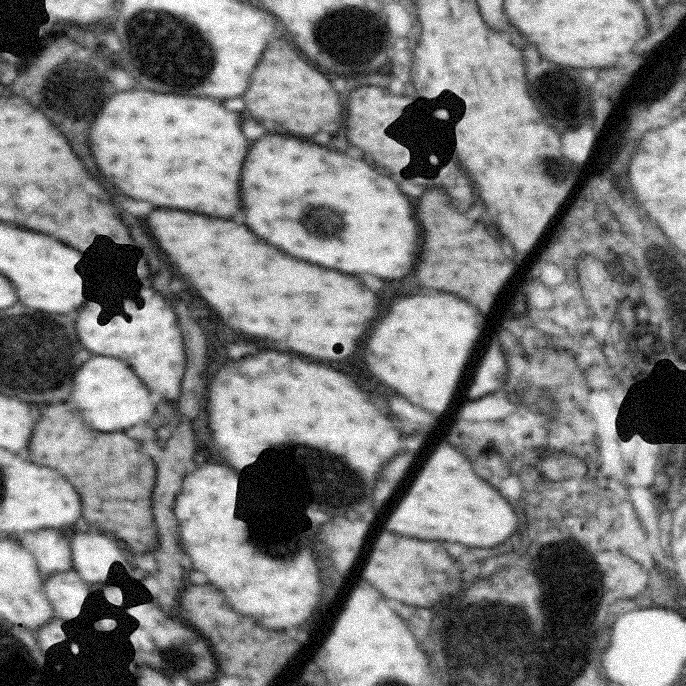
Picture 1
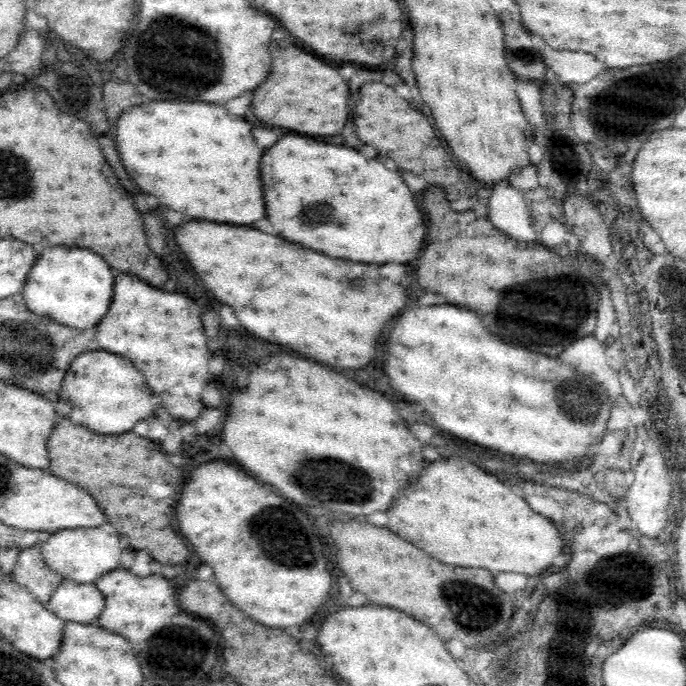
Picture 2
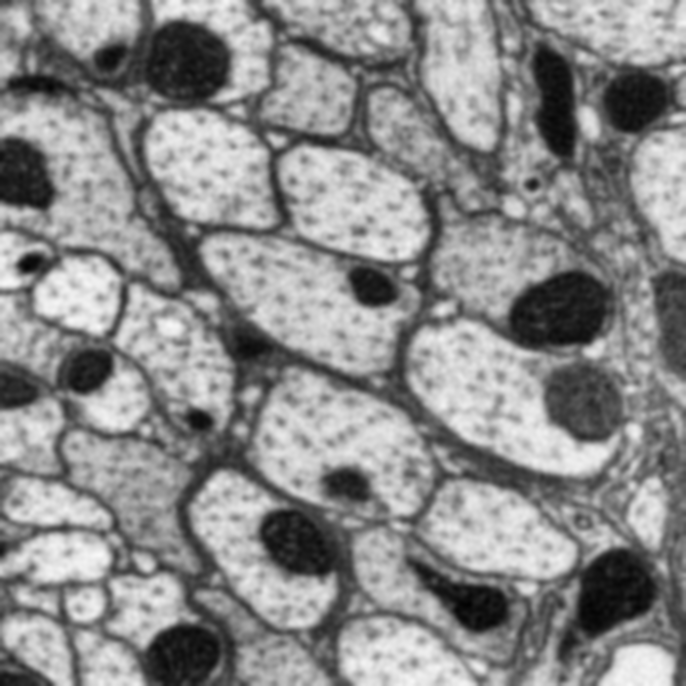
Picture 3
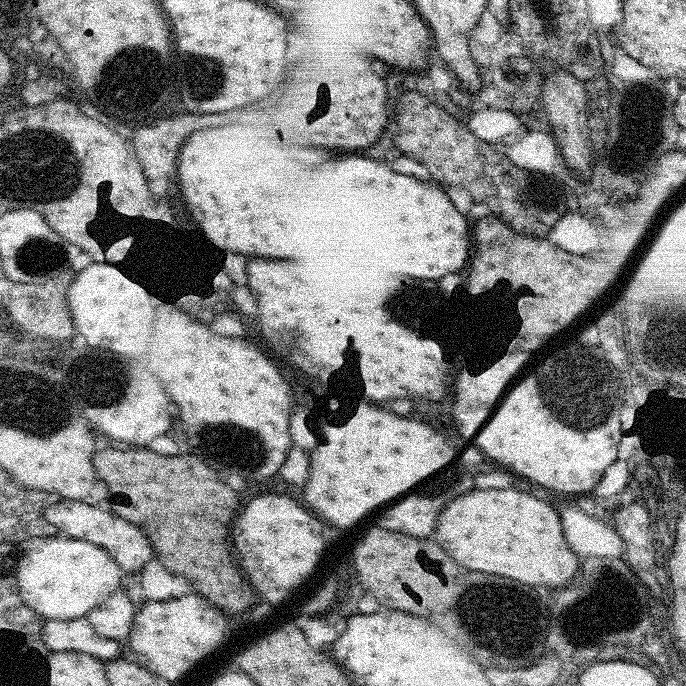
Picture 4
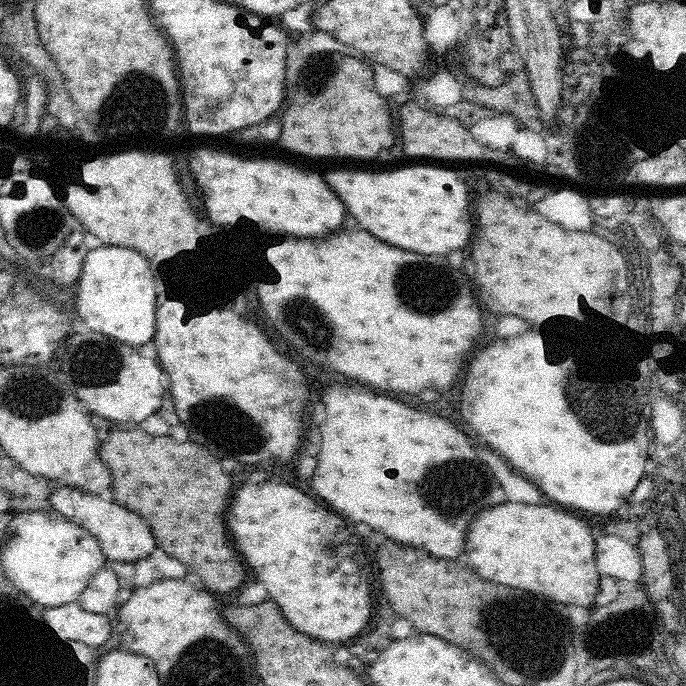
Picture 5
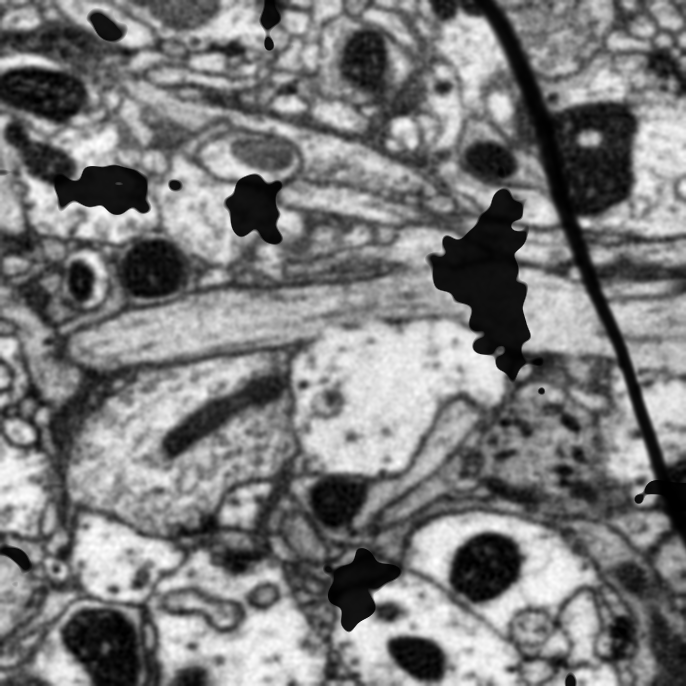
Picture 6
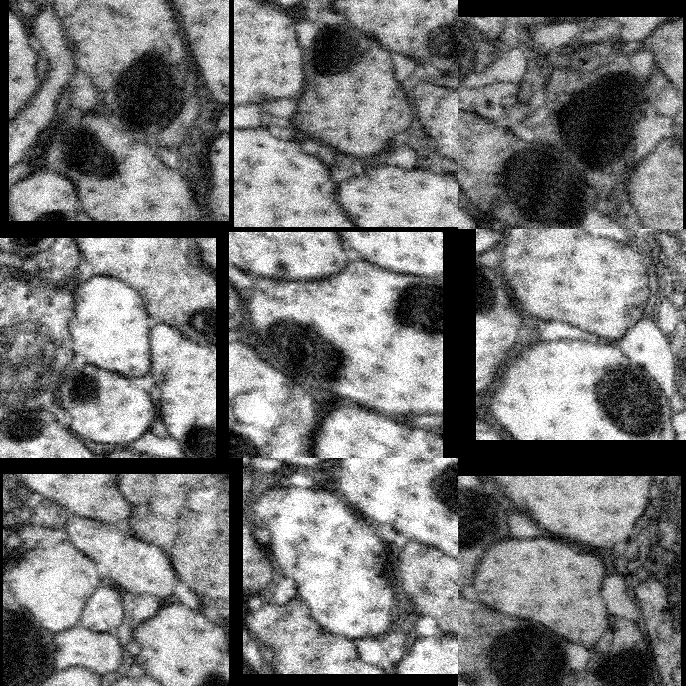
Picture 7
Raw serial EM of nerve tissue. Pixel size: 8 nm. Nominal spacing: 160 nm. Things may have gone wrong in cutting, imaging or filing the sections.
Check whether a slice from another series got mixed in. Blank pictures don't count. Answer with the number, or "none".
6

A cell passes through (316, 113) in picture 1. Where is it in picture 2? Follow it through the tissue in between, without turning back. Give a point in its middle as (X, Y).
(303, 96)

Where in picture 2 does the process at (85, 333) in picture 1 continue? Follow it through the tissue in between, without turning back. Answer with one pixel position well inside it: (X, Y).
(161, 331)

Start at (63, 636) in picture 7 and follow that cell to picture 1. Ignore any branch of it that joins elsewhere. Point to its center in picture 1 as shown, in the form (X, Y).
(52, 548)

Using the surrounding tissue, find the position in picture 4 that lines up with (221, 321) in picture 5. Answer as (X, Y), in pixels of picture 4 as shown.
(232, 349)

